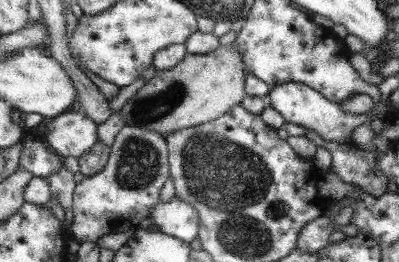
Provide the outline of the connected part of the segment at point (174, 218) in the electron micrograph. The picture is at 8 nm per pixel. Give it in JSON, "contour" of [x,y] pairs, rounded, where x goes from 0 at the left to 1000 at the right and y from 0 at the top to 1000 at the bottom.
{"contour":[[[434,752],[424,771],[398,767],[378,798],[371,832],[406,889],[426,893],[469,931],[486,920],[501,851],[484,786],[446,752]]]}

